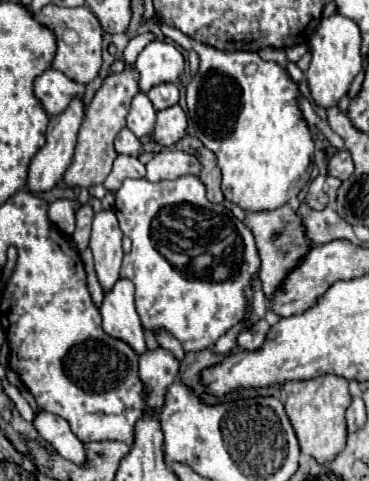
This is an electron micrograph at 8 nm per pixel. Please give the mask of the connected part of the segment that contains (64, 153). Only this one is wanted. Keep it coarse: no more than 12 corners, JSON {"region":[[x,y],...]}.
{"region":[[81,99],[51,117],[29,165],[27,189],[49,191],[71,165]]}

